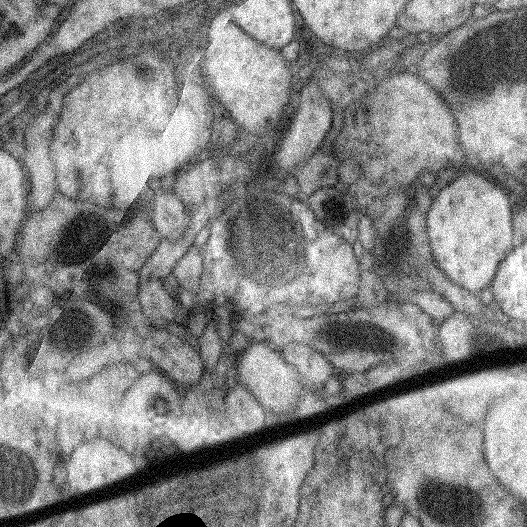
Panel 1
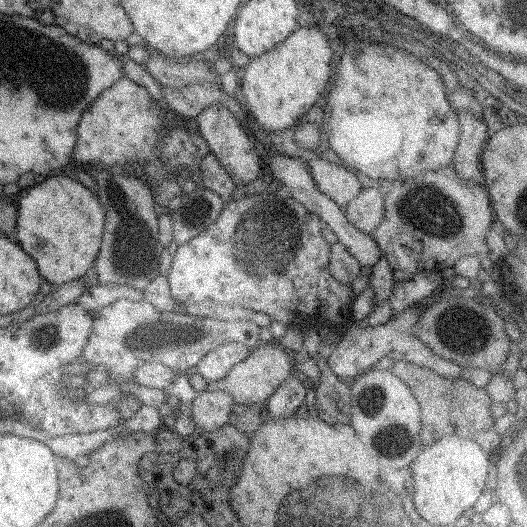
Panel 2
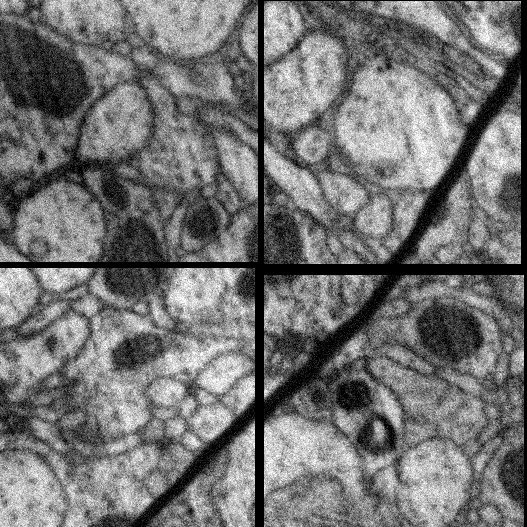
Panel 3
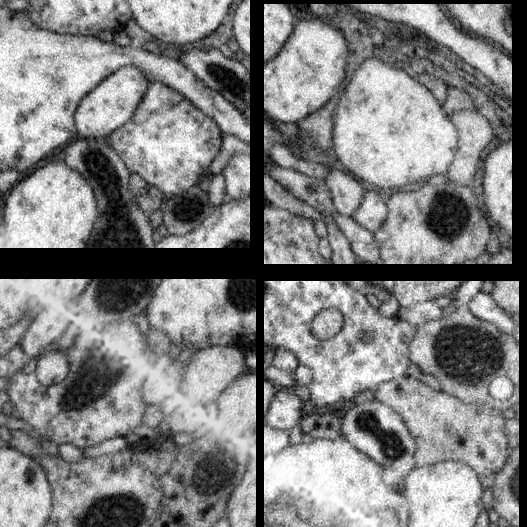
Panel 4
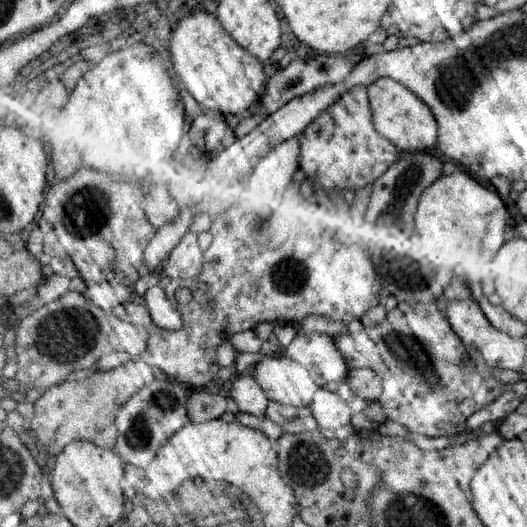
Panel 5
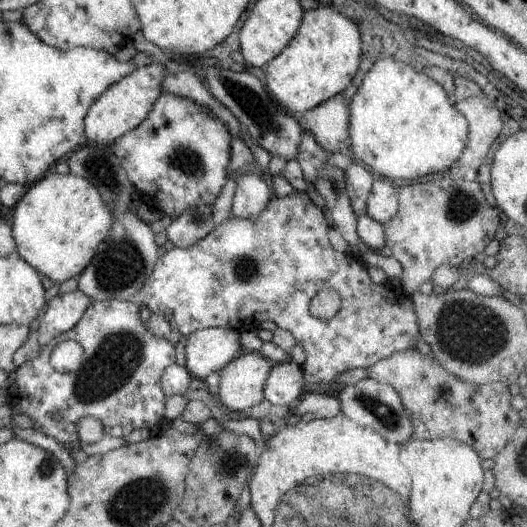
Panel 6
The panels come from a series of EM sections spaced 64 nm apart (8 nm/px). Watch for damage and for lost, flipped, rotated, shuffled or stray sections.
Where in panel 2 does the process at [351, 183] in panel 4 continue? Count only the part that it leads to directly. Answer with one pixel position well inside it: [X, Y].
[336, 183]

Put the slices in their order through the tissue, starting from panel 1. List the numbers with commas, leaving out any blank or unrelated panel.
1, 2, 3, 5, 4, 6

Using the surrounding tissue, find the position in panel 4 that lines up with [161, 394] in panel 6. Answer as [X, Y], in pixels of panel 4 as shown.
[147, 403]

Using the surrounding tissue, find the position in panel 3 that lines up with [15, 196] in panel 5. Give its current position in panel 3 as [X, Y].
[497, 181]

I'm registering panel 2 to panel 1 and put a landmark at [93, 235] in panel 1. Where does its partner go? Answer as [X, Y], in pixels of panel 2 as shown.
[415, 206]

